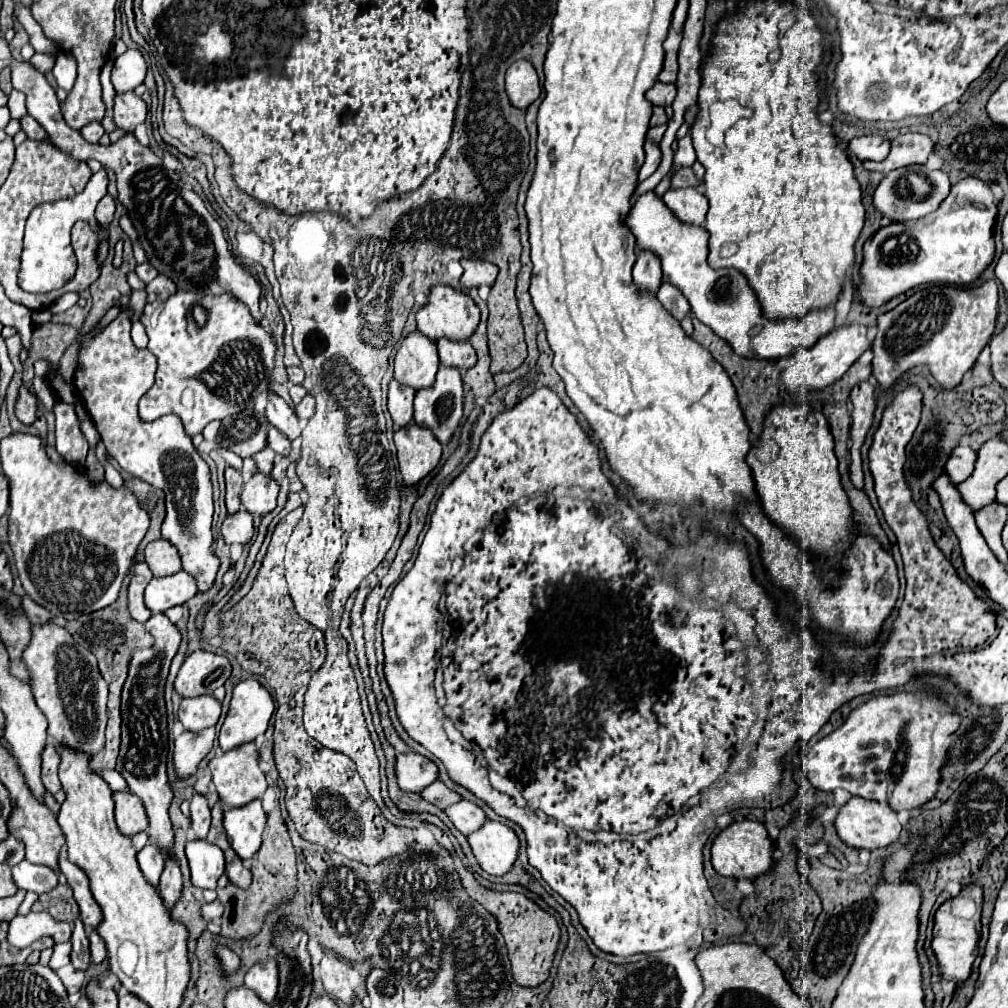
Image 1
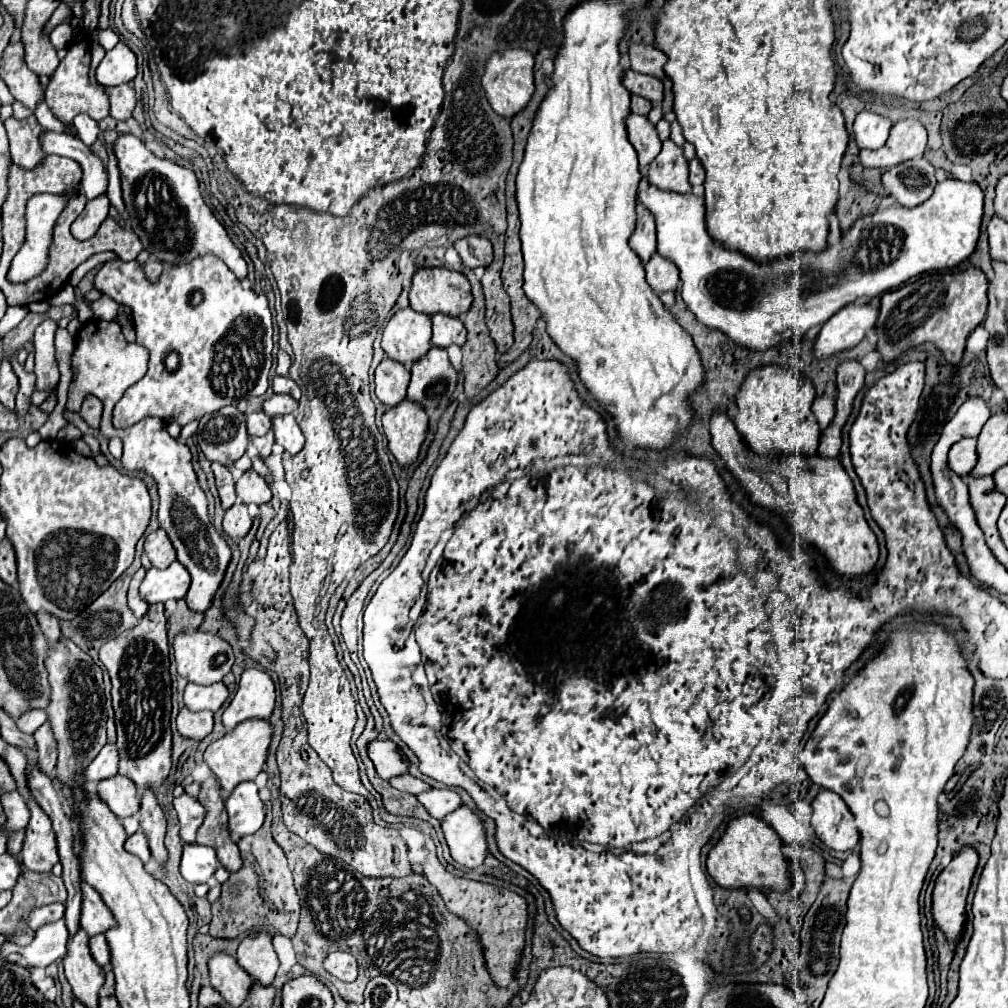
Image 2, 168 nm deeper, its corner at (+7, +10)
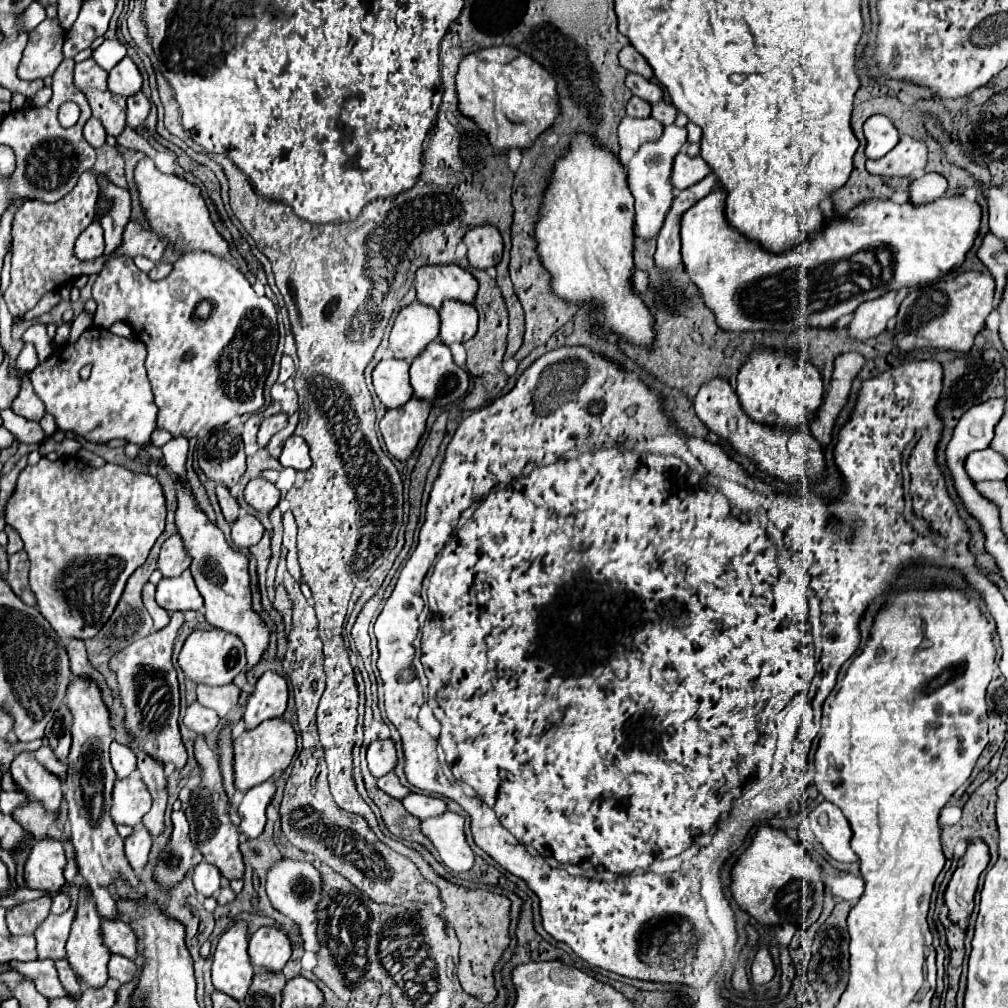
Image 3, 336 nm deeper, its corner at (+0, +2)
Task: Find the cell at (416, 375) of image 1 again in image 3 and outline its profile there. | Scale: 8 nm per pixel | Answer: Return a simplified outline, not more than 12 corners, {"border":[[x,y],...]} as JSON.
{"border":[[419,300],[401,308],[389,336],[413,362],[439,338],[439,312]]}

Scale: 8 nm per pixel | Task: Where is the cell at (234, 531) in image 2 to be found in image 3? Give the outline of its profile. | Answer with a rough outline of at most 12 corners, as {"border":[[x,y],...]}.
{"border":[[251,514],[233,522],[233,542],[239,548],[257,544],[263,524]]}

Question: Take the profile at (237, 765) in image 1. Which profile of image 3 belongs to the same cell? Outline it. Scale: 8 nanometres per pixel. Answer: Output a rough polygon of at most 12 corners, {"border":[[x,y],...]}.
{"border":[[283,718],[233,740],[241,792],[285,770],[297,750]]}

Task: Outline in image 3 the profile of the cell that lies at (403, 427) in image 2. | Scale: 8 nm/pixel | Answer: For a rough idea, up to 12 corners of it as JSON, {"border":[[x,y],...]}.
{"border":[[429,400],[385,412],[379,430],[389,454],[407,460],[425,432]]}

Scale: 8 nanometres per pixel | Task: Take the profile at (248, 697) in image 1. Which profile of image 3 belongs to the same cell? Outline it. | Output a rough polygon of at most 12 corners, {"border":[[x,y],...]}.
{"border":[[277,672],[257,680],[245,710],[247,730],[281,718],[289,698]]}

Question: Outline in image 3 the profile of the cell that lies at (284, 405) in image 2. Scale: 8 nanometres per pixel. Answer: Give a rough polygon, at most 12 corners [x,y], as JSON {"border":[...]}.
{"border":[[285,416],[263,418],[257,446],[265,448],[273,432],[285,426]]}

